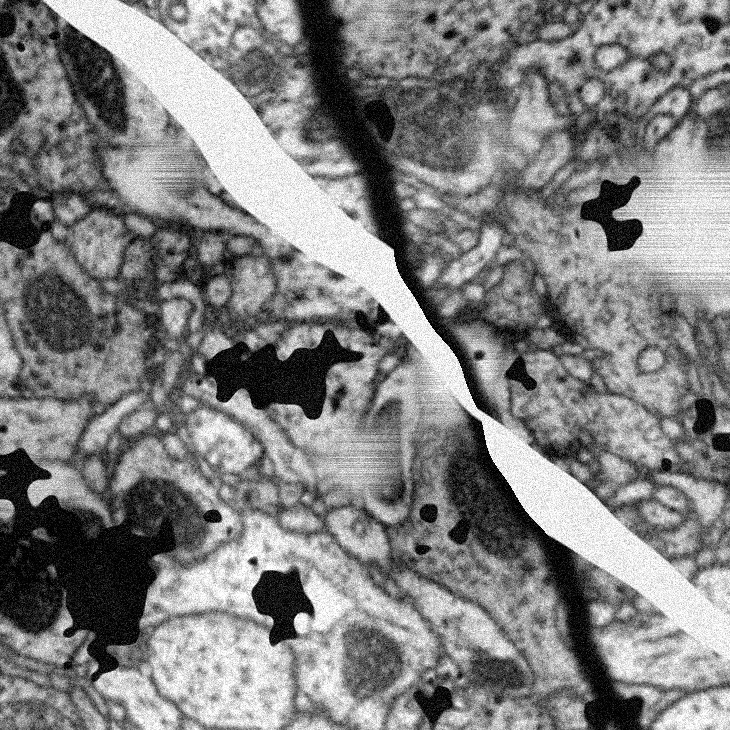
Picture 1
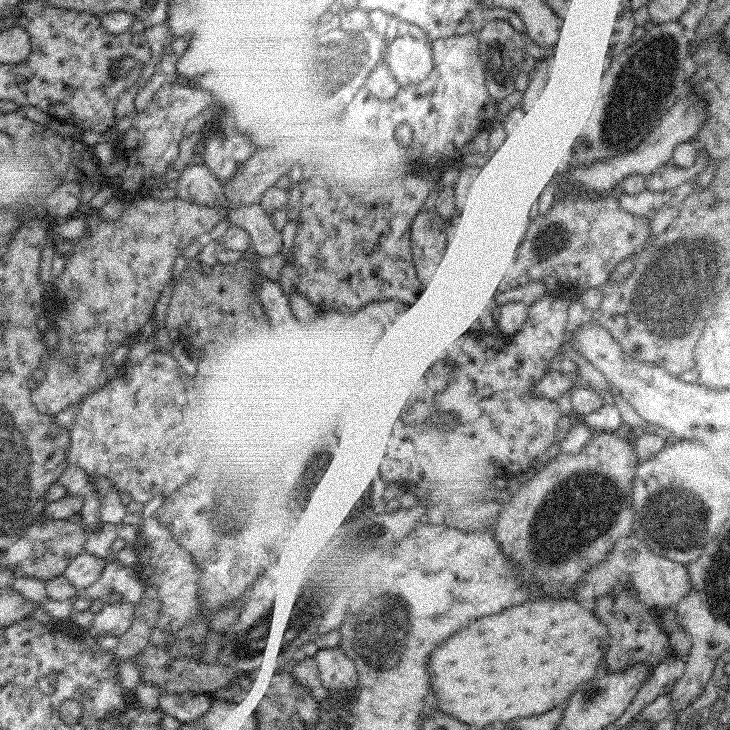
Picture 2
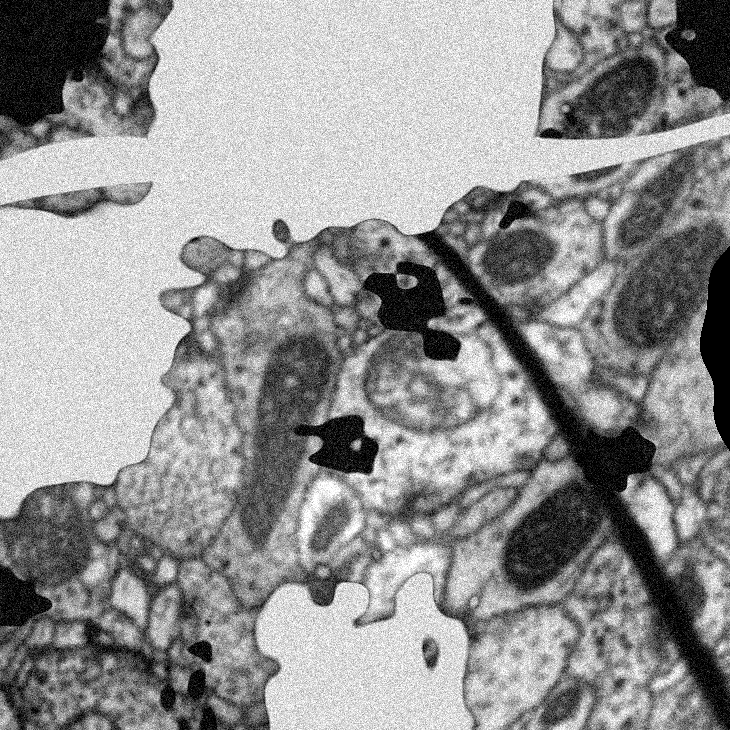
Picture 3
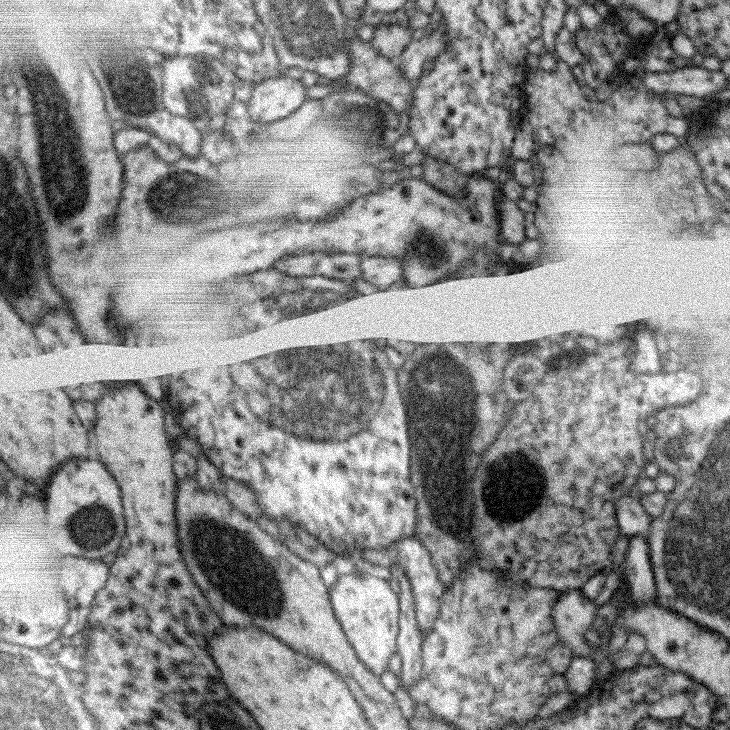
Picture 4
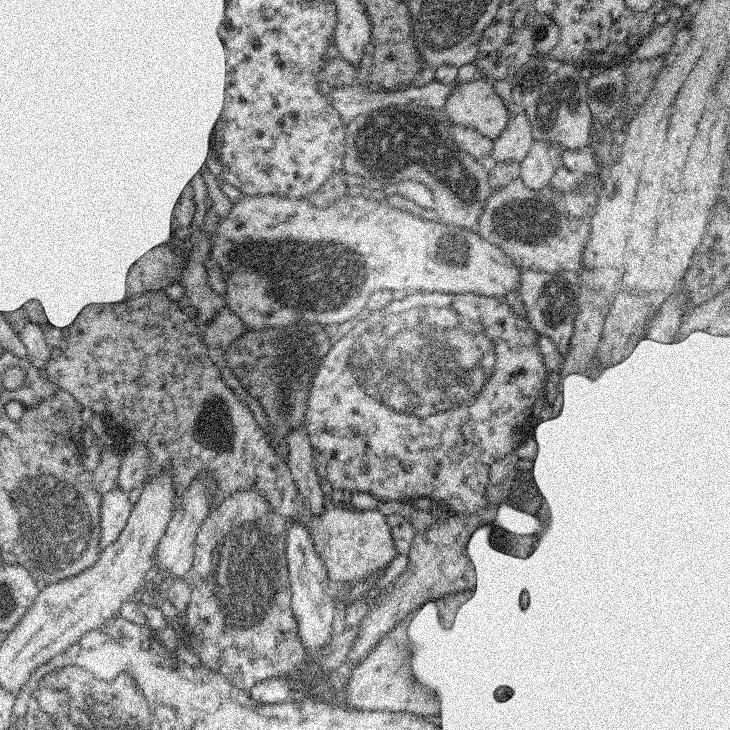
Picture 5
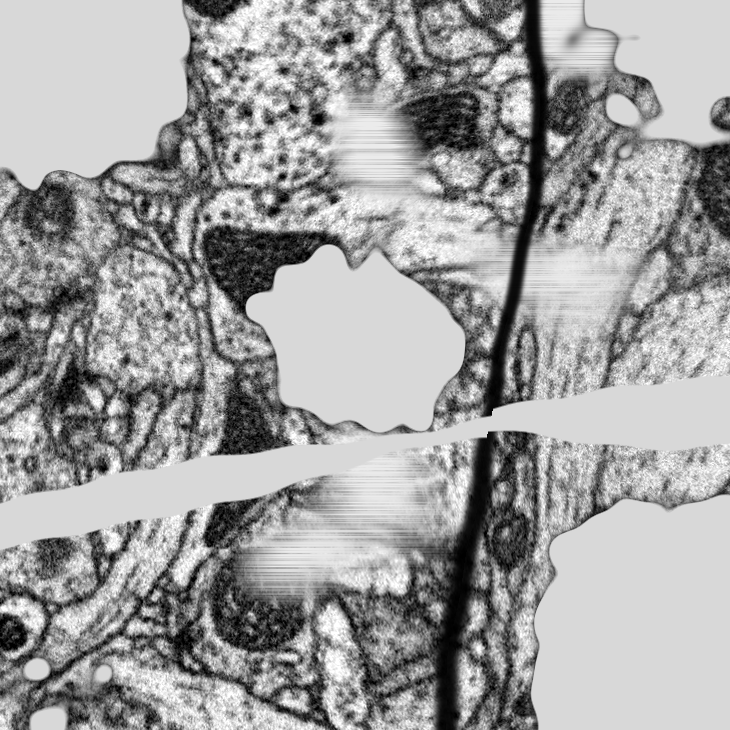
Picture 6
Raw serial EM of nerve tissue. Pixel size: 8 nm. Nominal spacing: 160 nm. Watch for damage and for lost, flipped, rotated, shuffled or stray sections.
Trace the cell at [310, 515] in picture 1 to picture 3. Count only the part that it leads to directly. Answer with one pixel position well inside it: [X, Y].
[493, 505]

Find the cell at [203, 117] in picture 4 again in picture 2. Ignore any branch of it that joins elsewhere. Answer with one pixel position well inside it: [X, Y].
[501, 49]

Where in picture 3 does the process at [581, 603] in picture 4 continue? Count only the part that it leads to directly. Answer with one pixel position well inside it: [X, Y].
[164, 611]

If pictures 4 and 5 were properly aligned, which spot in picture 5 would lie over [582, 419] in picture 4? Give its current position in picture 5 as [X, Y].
[152, 386]

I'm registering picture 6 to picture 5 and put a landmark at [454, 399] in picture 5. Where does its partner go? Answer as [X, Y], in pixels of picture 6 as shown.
[475, 394]

